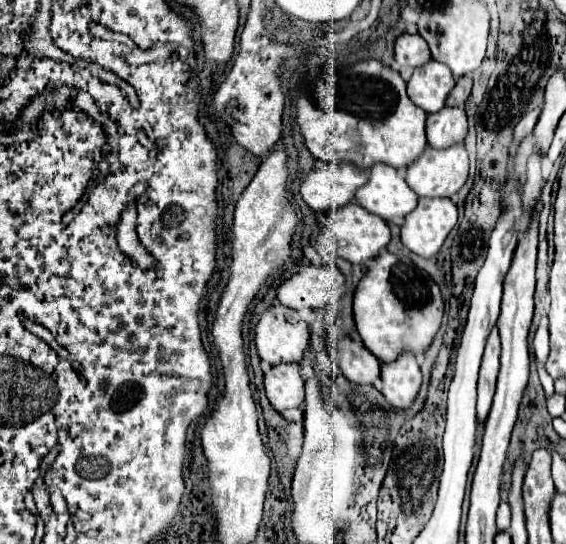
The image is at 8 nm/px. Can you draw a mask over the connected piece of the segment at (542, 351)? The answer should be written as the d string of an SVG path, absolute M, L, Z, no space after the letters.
M543 320L539 324L537 334L535 334L535 340L533 340L533 346L535 346L537 360L541 362L541 366L545 366L545 358L549 356L549 330L547 330L547 320Z

